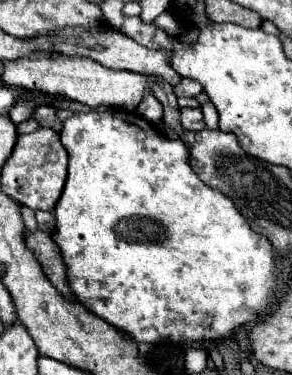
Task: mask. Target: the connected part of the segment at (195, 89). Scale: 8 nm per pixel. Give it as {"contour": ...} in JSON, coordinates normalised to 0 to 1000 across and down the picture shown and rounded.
{"contour":[[[627,208],[620,224],[599,229],[606,256],[682,256],[688,245],[695,245],[695,229],[675,213],[647,213],[647,208]]]}

